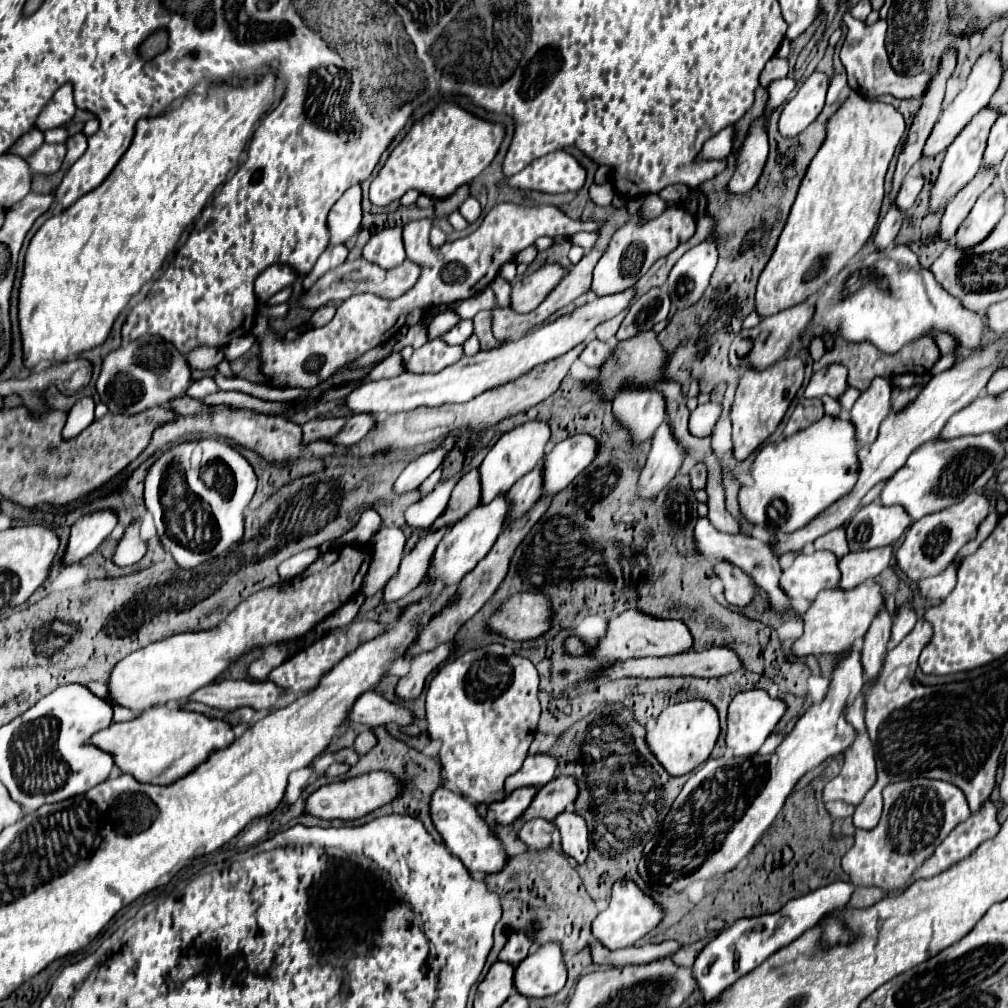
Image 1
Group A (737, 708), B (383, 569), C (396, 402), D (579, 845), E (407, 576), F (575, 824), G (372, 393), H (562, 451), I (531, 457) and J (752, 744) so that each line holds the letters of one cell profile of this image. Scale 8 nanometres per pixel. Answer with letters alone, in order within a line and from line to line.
A J
B
C G
D F
E
H
I

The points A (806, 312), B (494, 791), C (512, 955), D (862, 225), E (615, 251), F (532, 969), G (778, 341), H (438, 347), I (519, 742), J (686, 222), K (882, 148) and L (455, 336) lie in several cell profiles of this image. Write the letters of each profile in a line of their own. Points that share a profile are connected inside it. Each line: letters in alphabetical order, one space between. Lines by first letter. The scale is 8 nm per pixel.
A G
B I
C
D K
E J
F
H
L

